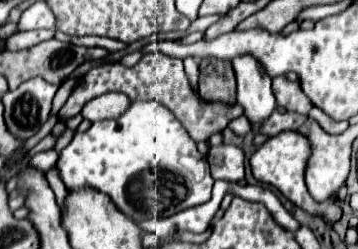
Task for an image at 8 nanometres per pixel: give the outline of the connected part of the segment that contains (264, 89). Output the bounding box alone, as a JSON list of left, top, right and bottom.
[232,56,276,132]

